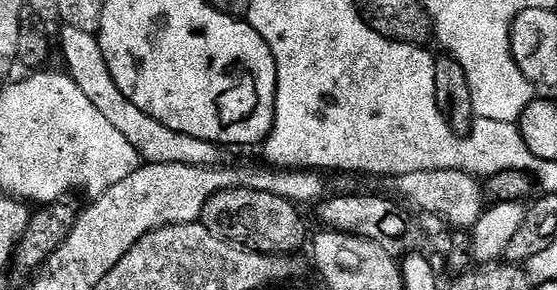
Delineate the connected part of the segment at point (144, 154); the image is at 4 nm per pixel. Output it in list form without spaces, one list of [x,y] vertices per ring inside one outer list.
[[[64,28],[63,32],[63,53],[67,56],[66,70],[69,76],[85,91],[89,103],[133,143],[133,147],[138,151],[140,158],[144,162],[153,165],[164,165],[165,163],[181,163],[182,165],[192,165],[193,167],[216,168],[220,164],[220,146],[205,139],[193,139],[193,135],[181,135],[181,131],[173,131],[165,127],[165,123],[157,123],[153,115],[145,115],[141,107],[129,103],[125,95],[121,95],[121,87],[113,83],[113,75],[109,75],[109,63],[105,63],[105,55],[99,46],[99,39],[96,34],[89,31],[77,31],[76,29]]]

